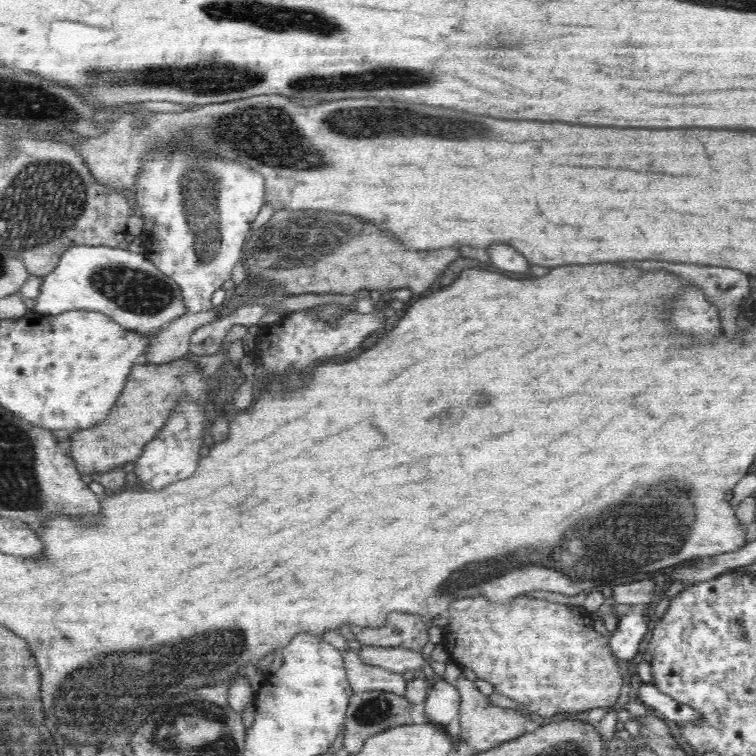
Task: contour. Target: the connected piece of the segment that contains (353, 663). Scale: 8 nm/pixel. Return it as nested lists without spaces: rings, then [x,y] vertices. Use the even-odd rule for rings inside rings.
[[[341,651],[347,679],[354,693],[386,691],[403,696],[407,681],[396,673],[372,665],[364,665],[357,652]]]

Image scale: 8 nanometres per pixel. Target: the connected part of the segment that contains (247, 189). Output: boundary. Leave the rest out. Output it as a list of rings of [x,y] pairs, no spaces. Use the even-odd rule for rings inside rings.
[[[156,149],[140,158],[134,192],[144,218],[139,238],[145,257],[180,287],[188,312],[210,310],[211,296],[230,280],[252,222],[264,206],[262,174],[202,151]]]

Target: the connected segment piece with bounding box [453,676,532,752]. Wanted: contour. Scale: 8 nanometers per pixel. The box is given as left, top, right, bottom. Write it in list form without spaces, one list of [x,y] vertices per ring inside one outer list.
[[[462,676],[453,684],[458,689],[461,705],[459,706],[460,713],[460,740],[464,740],[466,744],[470,744],[474,750],[482,752],[482,750],[490,750],[495,746],[500,746],[508,740],[514,740],[521,737],[528,731],[524,730],[524,726],[528,722],[532,722],[528,716],[524,716],[524,712],[514,712],[511,708],[500,708],[496,706],[496,714],[490,714],[492,704],[488,700],[488,695],[478,691],[475,681],[466,679]]]

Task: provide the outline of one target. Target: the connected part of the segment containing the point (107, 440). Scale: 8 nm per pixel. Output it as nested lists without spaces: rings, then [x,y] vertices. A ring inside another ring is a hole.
[[[185,357],[157,365],[138,362],[128,374],[124,390],[106,419],[85,429],[69,430],[66,434],[68,457],[74,461],[78,474],[108,473],[126,462],[135,461],[142,454],[143,447],[167,422],[176,400],[189,396],[198,398],[198,402],[208,403],[204,398],[207,398],[209,378],[197,369],[195,362]]]

